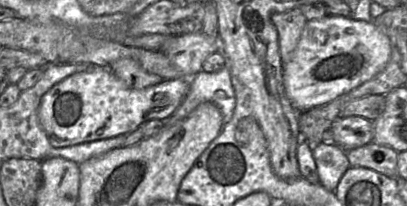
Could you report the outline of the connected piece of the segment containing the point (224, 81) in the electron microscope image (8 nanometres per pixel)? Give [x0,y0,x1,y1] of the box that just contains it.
[162,66,236,124]

